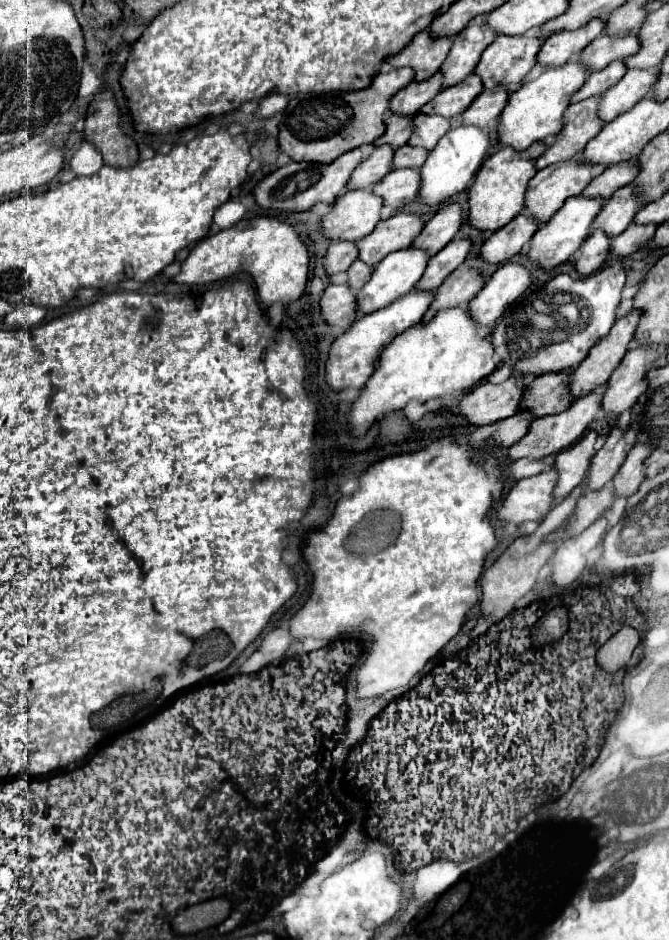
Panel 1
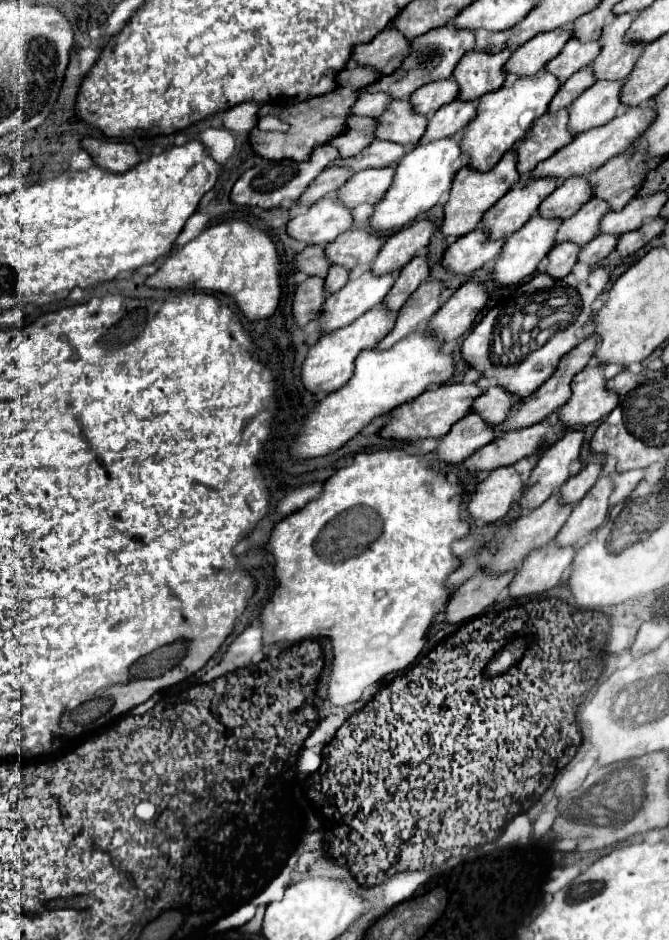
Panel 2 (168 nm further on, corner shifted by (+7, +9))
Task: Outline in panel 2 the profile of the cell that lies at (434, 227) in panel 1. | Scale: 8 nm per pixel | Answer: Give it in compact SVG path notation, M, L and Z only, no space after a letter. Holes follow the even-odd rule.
M416 220L408 228L400 228L386 240L380 254L376 256L372 264L374 272L402 270L402 266L406 266L416 254L420 254L428 246L432 234L434 222L430 220Z

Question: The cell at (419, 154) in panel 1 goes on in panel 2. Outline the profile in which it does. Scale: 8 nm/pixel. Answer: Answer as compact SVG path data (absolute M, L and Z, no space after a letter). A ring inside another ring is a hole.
M376 140L366 148L366 152L360 152L358 156L352 158L338 158L334 164L350 164L354 172L366 170L366 168L386 168L392 162L398 162L406 154L406 148L402 144L386 142L386 140Z

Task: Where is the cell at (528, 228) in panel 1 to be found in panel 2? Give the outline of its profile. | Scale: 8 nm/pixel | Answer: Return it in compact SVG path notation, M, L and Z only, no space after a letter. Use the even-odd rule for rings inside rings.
M476 228L450 244L442 262L456 274L472 274L490 262L496 254L500 254L502 246L504 238L492 240L486 228Z

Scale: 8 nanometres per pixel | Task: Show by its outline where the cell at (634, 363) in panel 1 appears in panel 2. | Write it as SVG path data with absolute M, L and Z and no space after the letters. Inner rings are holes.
M596 358L574 376L572 398L558 410L558 418L572 430L576 424L592 424L606 418L618 404L618 394L608 390L606 364Z

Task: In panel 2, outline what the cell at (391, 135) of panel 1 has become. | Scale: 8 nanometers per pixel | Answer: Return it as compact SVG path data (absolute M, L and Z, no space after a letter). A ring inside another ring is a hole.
M352 116L350 132L346 132L346 136L340 136L338 140L332 140L330 144L334 144L344 158L356 156L376 140L376 128L378 128L376 118Z

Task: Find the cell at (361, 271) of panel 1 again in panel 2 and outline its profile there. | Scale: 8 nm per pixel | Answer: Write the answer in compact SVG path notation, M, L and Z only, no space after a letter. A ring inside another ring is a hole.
M334 264L326 276L326 290L332 294L336 292L338 288L342 288L346 282L348 282L348 276L350 276L350 270L340 266L340 264Z

